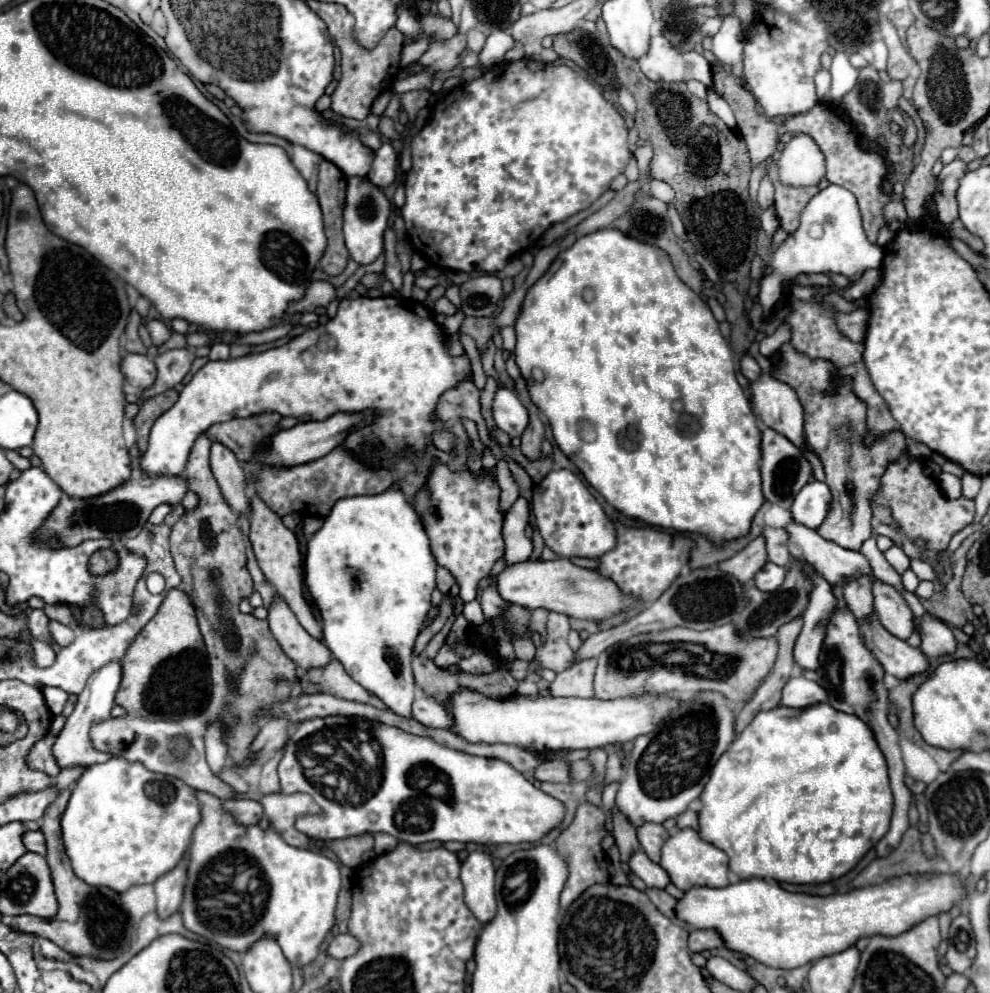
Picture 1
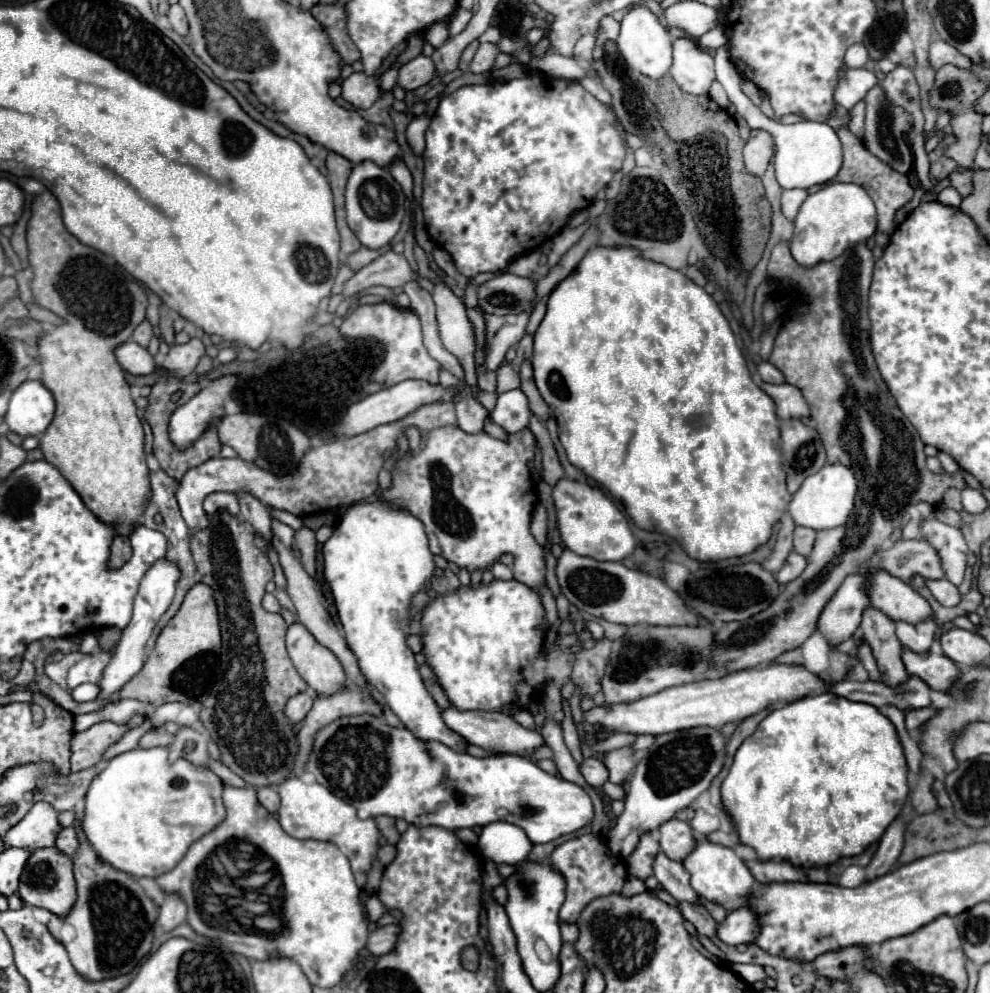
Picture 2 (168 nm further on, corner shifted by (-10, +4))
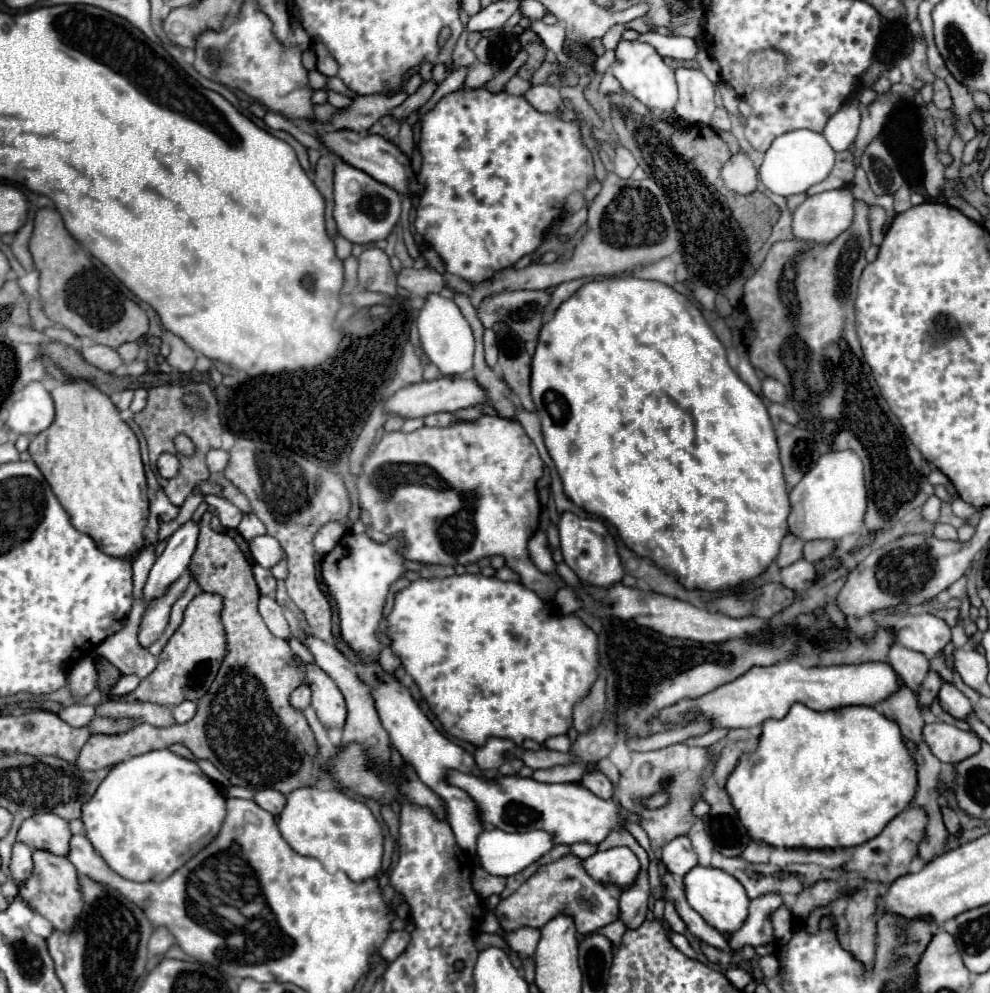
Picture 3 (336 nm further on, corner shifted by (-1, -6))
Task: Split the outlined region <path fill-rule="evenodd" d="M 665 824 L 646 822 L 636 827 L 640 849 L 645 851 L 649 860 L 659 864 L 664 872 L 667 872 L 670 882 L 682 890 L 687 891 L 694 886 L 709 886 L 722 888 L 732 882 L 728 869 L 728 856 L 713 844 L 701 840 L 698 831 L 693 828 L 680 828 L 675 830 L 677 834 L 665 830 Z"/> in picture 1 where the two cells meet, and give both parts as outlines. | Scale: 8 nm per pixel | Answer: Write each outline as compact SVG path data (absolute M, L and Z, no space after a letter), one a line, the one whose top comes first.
M646 822L636 827L636 836L638 838L640 849L645 851L649 860L655 864L660 864L661 847L664 841L667 841L670 830L665 830L665 824Z
M680 828L671 832L671 835L664 841L661 847L660 864L664 872L667 872L670 882L682 890L687 891L694 886L709 886L722 888L732 882L728 869L728 856L713 844L701 840L698 831L693 828Z

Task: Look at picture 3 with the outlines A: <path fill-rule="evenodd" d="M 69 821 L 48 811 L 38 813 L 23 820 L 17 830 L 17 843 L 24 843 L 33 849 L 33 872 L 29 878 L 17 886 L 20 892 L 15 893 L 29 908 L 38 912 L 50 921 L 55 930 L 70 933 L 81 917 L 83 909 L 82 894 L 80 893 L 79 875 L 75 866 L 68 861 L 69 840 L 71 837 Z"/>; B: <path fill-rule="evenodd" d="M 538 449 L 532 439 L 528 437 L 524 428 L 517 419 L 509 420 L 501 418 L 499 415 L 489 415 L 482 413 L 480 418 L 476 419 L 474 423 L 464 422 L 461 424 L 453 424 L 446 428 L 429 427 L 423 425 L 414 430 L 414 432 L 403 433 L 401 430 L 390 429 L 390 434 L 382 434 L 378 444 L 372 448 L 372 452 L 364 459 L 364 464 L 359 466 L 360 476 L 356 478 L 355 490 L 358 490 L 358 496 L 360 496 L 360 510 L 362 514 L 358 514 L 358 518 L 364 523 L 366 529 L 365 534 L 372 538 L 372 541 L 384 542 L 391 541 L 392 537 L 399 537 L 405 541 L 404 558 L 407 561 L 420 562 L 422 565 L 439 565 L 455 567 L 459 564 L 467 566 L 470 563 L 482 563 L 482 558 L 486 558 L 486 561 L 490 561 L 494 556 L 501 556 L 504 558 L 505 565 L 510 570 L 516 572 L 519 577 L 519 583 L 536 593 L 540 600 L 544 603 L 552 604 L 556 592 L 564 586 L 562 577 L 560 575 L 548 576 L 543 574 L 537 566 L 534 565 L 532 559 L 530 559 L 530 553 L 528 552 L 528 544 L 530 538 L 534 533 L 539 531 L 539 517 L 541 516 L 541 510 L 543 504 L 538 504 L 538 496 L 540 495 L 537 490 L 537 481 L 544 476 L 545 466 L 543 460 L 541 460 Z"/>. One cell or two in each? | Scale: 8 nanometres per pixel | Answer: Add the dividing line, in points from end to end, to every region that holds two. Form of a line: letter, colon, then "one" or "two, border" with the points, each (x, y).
A: two, border (33, 850), (43, 849), (64, 856)
B: one

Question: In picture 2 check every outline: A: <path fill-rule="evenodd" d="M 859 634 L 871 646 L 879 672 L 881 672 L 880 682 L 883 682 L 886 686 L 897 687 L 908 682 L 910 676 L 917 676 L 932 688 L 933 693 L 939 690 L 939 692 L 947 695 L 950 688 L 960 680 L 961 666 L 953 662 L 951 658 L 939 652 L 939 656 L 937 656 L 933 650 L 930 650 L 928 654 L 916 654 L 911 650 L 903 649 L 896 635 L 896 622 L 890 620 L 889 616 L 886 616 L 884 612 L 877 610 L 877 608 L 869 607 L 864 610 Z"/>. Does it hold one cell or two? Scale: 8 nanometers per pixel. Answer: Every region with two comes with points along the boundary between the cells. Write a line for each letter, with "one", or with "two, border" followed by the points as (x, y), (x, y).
A: two, border (904, 649), (901, 652), (901, 659), (906, 671), (910, 675)

